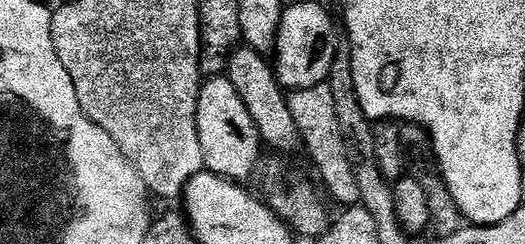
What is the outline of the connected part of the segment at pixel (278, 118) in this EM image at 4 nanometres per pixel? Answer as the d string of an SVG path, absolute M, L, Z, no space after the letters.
M241 45L229 54L227 77L231 85L239 92L243 105L247 105L247 113L251 113L251 121L255 121L255 129L259 133L262 144L272 152L286 157L292 156L292 151L302 150L299 129L291 118L289 97L286 88L277 79L274 64L255 49Z

